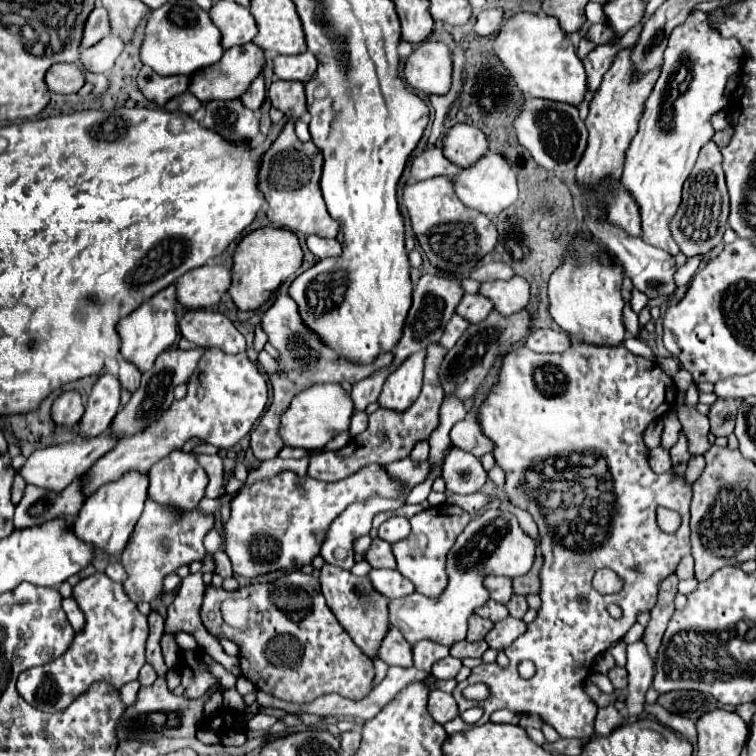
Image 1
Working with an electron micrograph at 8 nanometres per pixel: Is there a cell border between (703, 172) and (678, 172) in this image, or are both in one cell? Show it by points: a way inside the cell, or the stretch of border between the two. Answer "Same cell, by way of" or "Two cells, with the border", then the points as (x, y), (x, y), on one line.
Two cells, with the border (680, 252), (678, 244), (671, 236), (670, 223), (680, 208), (683, 186), (688, 180), (692, 169), (696, 166), (700, 149), (708, 141), (712, 140)

